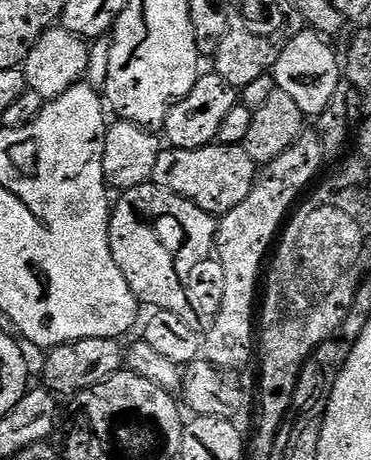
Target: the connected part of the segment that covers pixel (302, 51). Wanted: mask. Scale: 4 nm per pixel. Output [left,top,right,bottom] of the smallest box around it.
[272,27,343,119]

